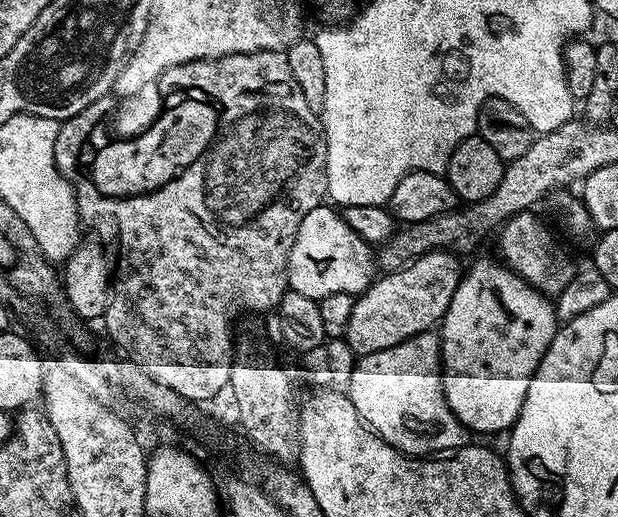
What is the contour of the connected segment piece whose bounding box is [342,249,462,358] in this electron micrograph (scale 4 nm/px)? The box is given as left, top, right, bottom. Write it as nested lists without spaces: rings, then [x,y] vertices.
[[[440,249],[423,255],[422,258],[416,259],[414,263],[410,263],[404,268],[383,273],[377,277],[372,285],[357,297],[342,337],[353,350],[355,357],[378,353],[380,350],[389,349],[390,346],[396,346],[398,342],[405,341],[406,338],[431,331],[443,319],[449,308],[450,299],[454,296],[454,290],[460,284],[462,264],[460,268],[458,260],[459,257],[455,253]]]

